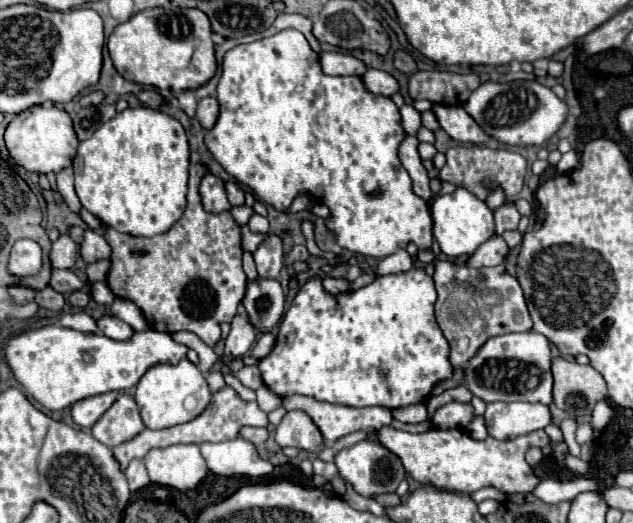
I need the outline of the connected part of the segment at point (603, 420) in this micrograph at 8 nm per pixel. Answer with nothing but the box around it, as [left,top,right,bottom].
[591,401,613,429]

